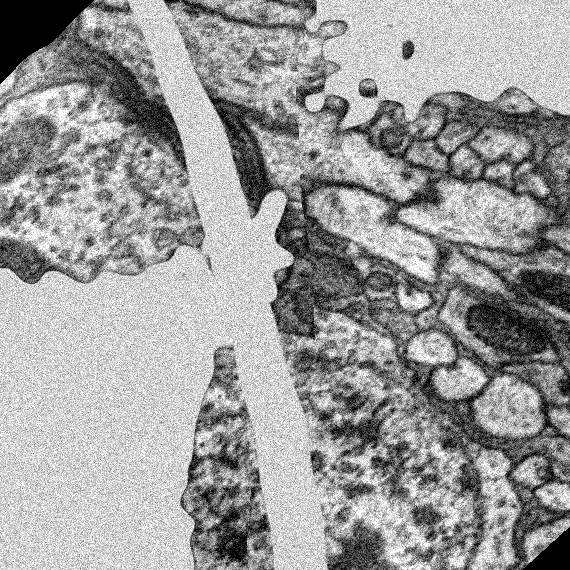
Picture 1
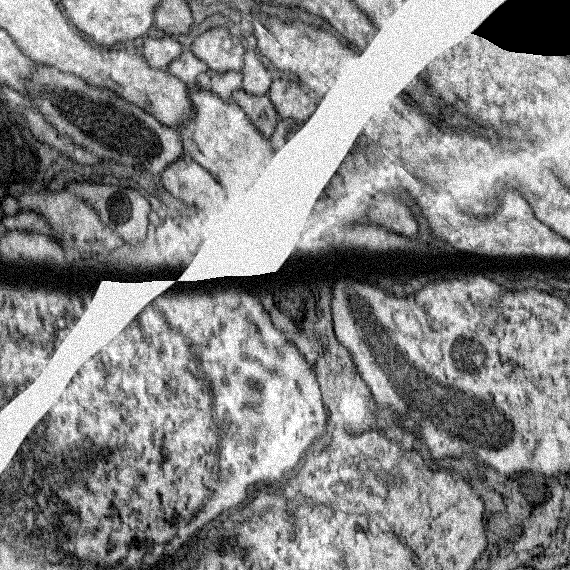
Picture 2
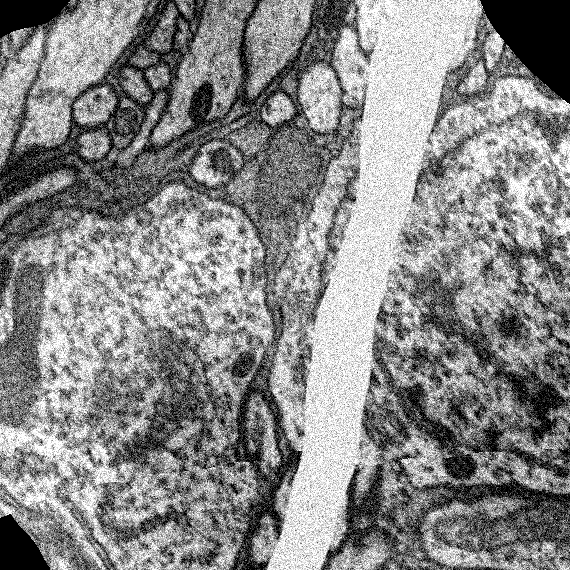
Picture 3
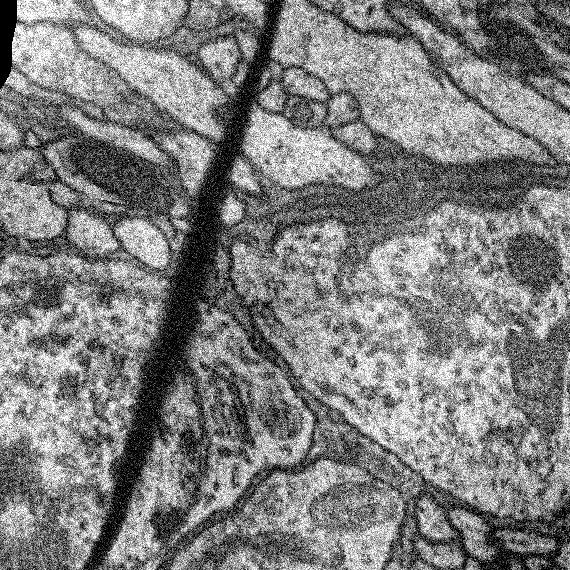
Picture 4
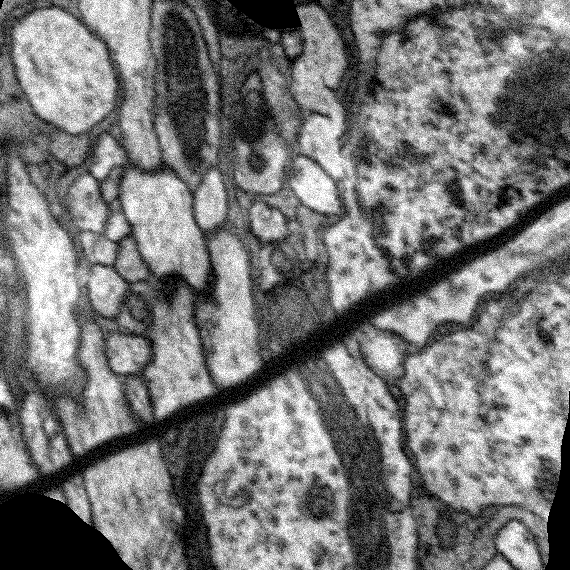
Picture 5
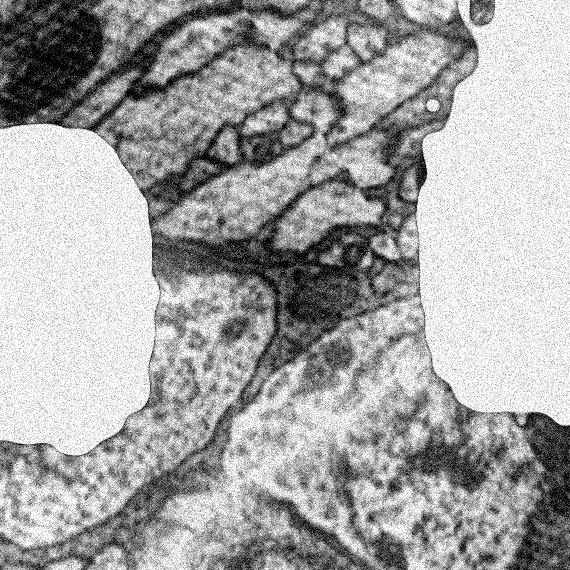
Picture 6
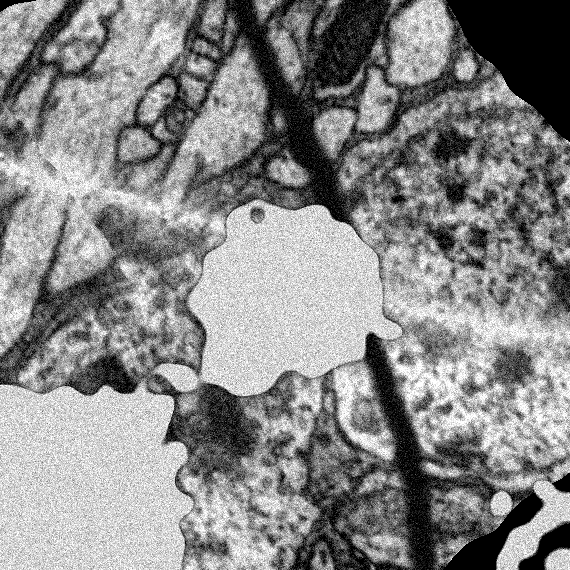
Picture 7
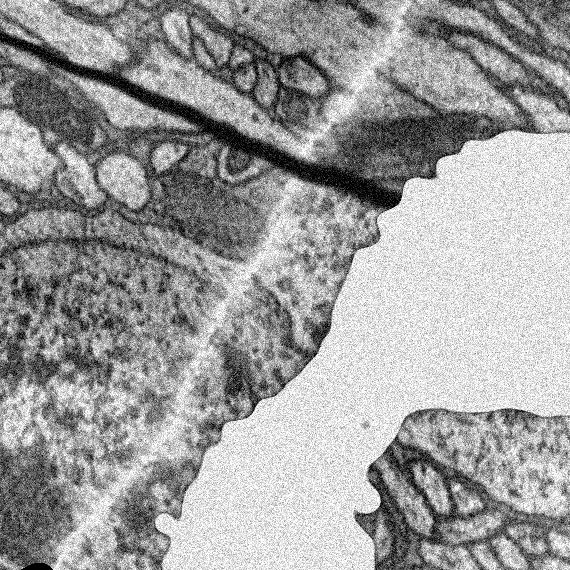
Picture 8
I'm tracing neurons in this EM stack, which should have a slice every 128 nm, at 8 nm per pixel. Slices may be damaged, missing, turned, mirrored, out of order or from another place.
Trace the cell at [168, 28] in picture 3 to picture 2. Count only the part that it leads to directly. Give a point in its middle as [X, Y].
[216, 49]

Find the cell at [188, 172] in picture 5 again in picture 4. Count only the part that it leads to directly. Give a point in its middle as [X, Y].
[46, 55]

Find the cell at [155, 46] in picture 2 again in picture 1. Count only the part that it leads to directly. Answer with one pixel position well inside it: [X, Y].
[528, 179]

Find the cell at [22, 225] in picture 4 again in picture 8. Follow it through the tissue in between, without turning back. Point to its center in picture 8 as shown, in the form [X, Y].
[12, 147]

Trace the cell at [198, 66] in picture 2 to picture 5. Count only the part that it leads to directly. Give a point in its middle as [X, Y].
[110, 189]

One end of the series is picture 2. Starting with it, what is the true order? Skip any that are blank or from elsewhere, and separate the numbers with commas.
2, 5, 1, 6, 4, 7, 8, 3

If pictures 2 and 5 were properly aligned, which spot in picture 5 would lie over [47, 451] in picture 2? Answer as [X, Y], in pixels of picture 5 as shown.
[531, 148]

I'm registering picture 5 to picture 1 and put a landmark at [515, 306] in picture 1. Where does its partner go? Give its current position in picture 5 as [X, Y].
[218, 111]

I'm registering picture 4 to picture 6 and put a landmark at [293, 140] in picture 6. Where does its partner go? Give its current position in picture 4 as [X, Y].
[275, 112]

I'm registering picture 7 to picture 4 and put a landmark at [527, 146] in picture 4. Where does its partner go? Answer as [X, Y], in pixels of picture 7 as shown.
[42, 316]

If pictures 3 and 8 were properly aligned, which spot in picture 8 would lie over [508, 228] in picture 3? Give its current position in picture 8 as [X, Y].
[79, 330]

